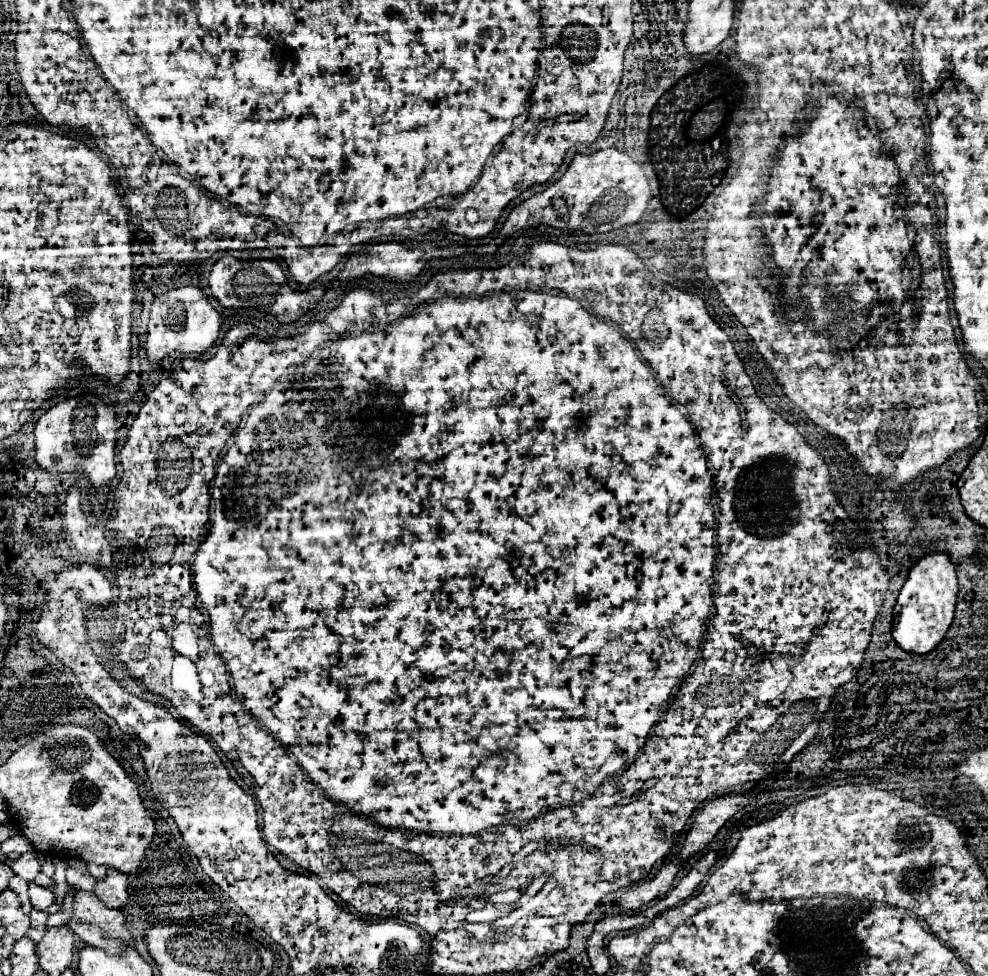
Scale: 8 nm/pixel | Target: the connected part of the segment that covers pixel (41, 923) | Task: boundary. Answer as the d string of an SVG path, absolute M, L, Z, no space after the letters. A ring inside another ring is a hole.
M32 910L32 926L30 926L30 930L26 932L26 936L28 936L34 944L38 944L38 942L42 940L44 932L46 932L46 918L48 918L48 914L44 914L44 912L40 912L40 910Z

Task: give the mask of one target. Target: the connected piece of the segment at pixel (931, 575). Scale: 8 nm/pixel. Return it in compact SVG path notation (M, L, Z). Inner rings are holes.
M926 554L918 564L912 566L906 584L900 590L894 608L894 642L910 654L928 654L944 638L954 620L958 602L958 580L956 568L946 554Z

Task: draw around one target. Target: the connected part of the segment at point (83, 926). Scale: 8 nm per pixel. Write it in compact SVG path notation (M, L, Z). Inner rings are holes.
M78 890L74 894L72 916L68 928L86 944L102 948L110 954L120 954L122 948L132 946L126 918L120 910L104 906L94 892Z

